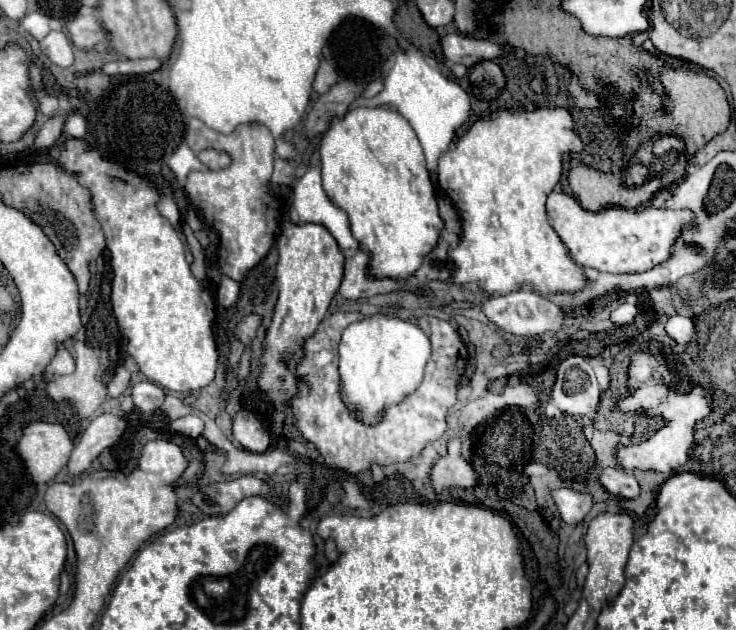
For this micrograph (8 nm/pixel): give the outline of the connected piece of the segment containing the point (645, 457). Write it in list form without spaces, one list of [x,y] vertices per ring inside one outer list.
[[[648,346],[632,354],[626,374],[628,394],[620,396],[614,408],[618,412],[646,412],[648,416],[660,416],[664,420],[664,426],[656,430],[648,440],[616,448],[614,456],[624,472],[654,470],[670,474],[688,462],[688,452],[694,446],[694,426],[712,412],[712,390],[702,384],[692,384],[676,370],[682,370],[680,360],[670,360],[664,352],[654,352]]]

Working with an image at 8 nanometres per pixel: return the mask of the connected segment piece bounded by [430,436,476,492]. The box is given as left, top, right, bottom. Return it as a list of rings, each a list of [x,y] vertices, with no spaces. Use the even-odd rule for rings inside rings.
[[[458,436],[448,440],[448,452],[434,464],[430,484],[436,492],[442,492],[450,486],[470,488],[476,484],[476,472],[472,464],[462,460],[462,442]]]

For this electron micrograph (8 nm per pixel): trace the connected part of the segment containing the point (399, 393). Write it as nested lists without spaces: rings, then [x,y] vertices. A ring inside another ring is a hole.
[[[380,314],[380,316],[364,318],[362,322],[350,324],[344,330],[342,342],[340,342],[340,380],[342,380],[342,396],[344,396],[346,406],[360,420],[376,422],[378,412],[382,408],[402,402],[402,398],[406,394],[412,394],[420,386],[428,358],[430,358],[430,340],[426,338],[426,334],[418,326],[414,326],[406,320]]]

